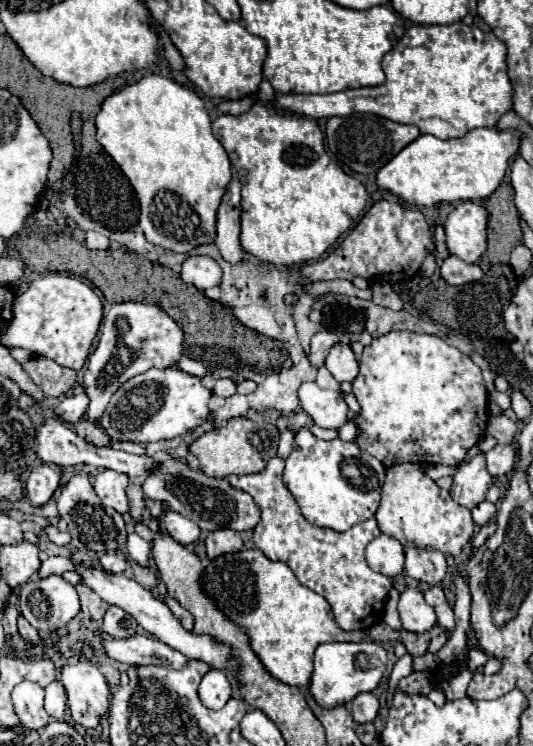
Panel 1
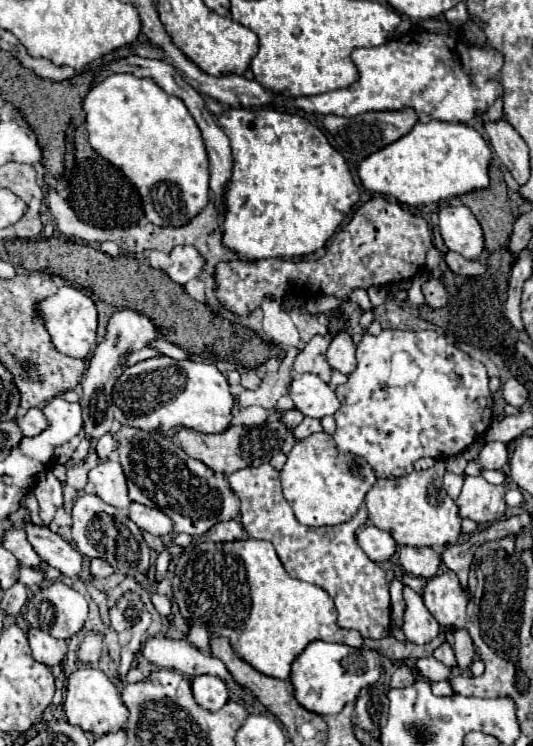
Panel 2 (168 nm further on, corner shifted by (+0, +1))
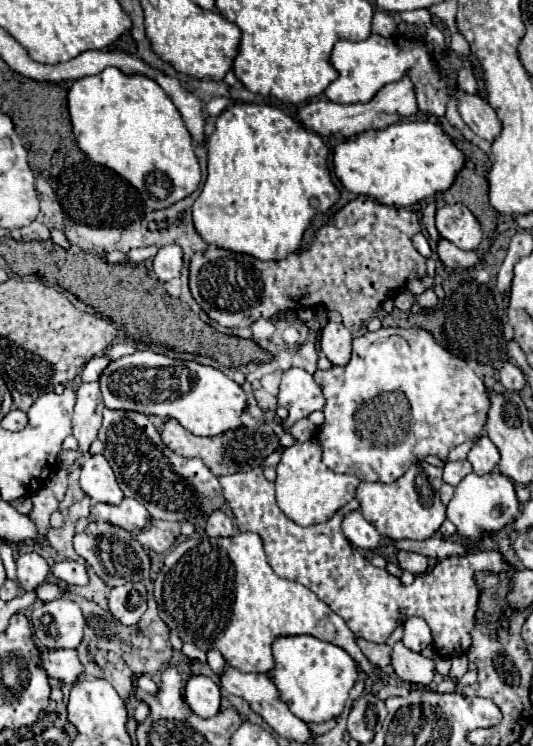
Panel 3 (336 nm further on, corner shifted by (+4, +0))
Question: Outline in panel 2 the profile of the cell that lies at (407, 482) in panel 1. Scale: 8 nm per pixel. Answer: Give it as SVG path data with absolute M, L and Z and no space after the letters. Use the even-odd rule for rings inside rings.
M437 461L427 471L413 471L403 477L395 479L377 479L373 489L365 495L365 505L369 511L369 519L375 527L389 531L391 537L399 545L411 545L411 547L445 547L457 543L457 537L461 533L461 519L457 515L455 501L441 489L441 479L445 475L443 461ZM429 485L437 485L439 495L435 497L435 503L429 499Z

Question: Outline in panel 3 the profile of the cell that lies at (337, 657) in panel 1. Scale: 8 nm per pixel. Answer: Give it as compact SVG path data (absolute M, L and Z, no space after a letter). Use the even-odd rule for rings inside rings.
M279 636L273 642L275 668L269 672L279 688L281 700L303 722L325 722L343 712L349 692L359 676L355 660L339 646L313 636Z

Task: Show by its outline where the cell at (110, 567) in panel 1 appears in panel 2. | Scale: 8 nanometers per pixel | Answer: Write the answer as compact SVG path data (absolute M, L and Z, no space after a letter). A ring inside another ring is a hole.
M91 559L87 569L89 569L89 575L93 579L105 579L105 577L109 577L113 573L111 565L107 561L103 561L103 559Z

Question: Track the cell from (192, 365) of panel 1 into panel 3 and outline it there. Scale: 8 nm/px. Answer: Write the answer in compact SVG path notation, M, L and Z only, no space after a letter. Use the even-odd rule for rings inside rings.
M107 354L93 356L93 358L85 364L85 368L83 368L83 372L81 372L81 380L83 380L83 382L99 380L99 376L103 374L103 368L107 368L109 362L111 362L111 358L109 358Z

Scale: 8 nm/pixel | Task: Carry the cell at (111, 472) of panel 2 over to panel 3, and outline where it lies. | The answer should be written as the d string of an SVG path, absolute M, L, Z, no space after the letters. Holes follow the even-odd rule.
M103 454L91 456L81 466L81 488L93 502L121 504L123 492Z

